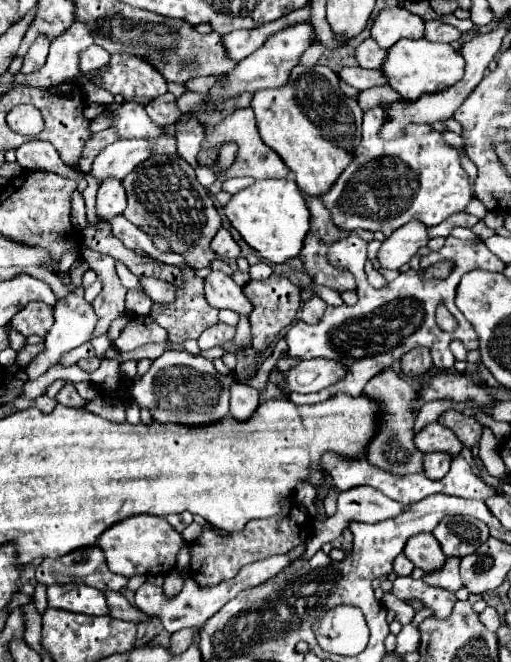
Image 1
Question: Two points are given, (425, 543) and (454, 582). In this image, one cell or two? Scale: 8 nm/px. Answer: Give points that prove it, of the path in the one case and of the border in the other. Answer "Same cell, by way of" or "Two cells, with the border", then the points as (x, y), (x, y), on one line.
Two cells, with the border (426, 573), (441, 571), (445, 567), (447, 556)

